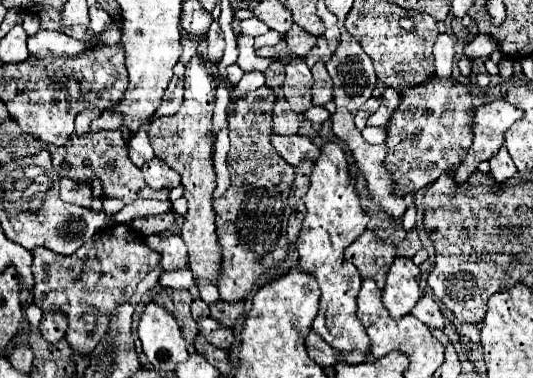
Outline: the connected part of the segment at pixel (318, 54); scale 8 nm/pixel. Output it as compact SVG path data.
M320 37L320 39L318 39L318 43L316 43L316 47L314 47L314 49L312 49L304 59L306 59L306 63L312 67L316 61L324 61L324 63L326 63L330 55L332 55L332 53L328 51L326 39L324 39L324 37Z

